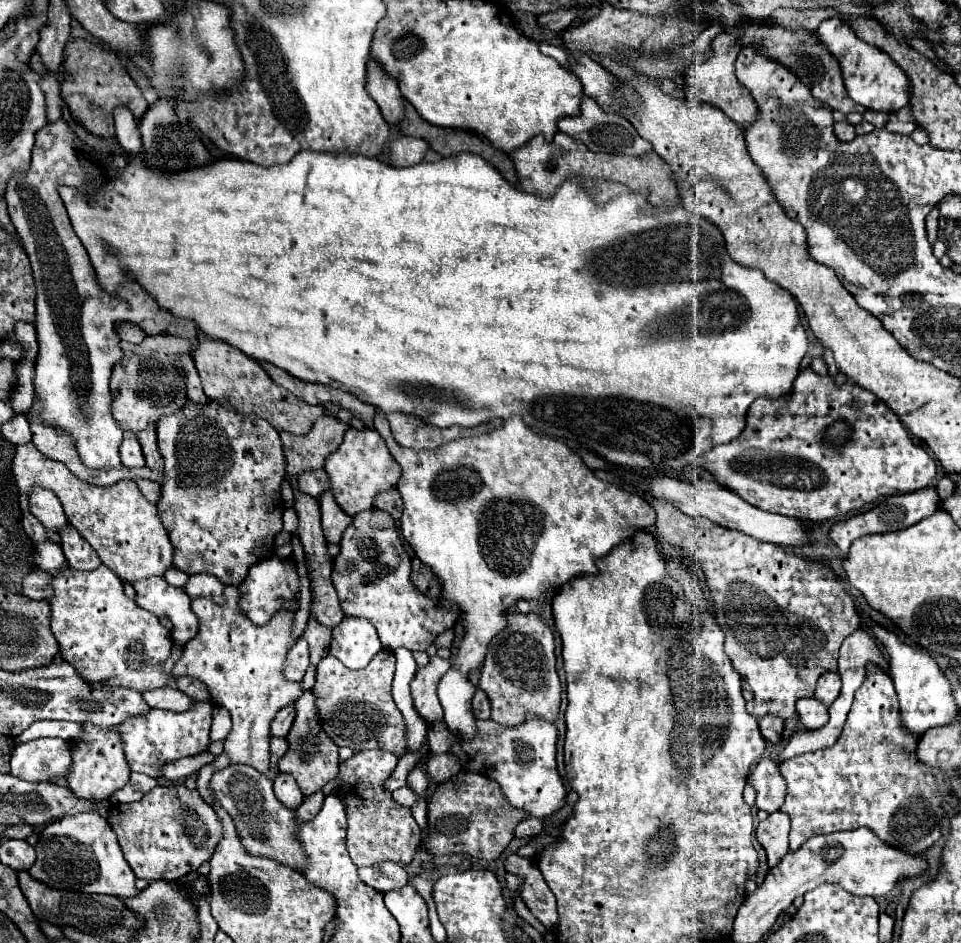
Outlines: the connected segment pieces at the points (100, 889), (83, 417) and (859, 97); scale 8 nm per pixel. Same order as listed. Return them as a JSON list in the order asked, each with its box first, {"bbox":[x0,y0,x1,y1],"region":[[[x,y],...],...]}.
[{"bbox":[29,811,139,899],"region":[[[93,811],[63,817],[47,825],[39,833],[35,851],[37,861],[29,869],[29,875],[49,887],[55,887],[59,891],[109,893],[121,899],[139,895],[139,889],[135,887],[137,877],[133,877],[133,871],[129,869],[129,863],[119,849],[113,829],[105,819],[101,819],[101,815]]]},{"bbox":[5,119,197,467],"region":[[[63,119],[45,125],[35,139],[27,175],[13,175],[5,195],[9,217],[31,261],[37,287],[35,327],[39,355],[35,363],[35,397],[25,417],[31,419],[37,415],[43,425],[71,435],[85,467],[121,467],[119,445],[123,441],[123,431],[111,415],[109,377],[123,353],[119,347],[121,339],[117,337],[117,325],[113,323],[129,321],[138,324],[147,335],[169,333],[187,337],[193,343],[197,343],[197,323],[161,309],[155,297],[151,297],[135,279],[125,281],[117,293],[107,293],[101,287],[87,251],[69,223],[65,205],[59,197],[59,187],[75,187],[89,195],[89,191],[103,185],[103,177],[91,179],[85,167],[87,159],[73,147],[75,133]]]},{"bbox":[815,19,909,111],"region":[[[841,19],[823,21],[815,33],[817,33],[817,39],[823,41],[823,45],[833,53],[833,57],[837,57],[845,87],[849,91],[849,97],[855,99],[855,103],[871,111],[897,111],[907,105],[909,79],[887,53],[857,39],[855,33]]]}]

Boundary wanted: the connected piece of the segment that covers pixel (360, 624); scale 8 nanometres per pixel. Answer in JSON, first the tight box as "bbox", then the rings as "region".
{"bbox":[331,617,381,669],"region":[[[345,617],[333,629],[331,655],[341,659],[349,669],[365,667],[379,651],[381,651],[379,637],[373,625],[365,619]]]}

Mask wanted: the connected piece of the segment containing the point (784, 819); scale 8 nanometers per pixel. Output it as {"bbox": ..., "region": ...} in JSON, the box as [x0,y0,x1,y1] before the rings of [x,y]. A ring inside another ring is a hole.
{"bbox":[757,811,789,867],"region":[[[781,811],[771,813],[765,821],[757,825],[757,841],[767,851],[769,867],[775,867],[779,859],[789,851],[789,817]]]}

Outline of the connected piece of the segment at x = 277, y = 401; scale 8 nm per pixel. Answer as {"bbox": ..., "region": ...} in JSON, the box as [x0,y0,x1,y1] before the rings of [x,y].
{"bbox":[193,339,325,435],"region":[[[205,339],[193,351],[193,361],[197,365],[203,391],[207,397],[225,401],[227,405],[231,405],[233,409],[239,409],[241,413],[259,415],[267,419],[277,431],[289,431],[295,435],[303,435],[325,413],[321,405],[309,405],[293,397],[287,389],[281,389],[277,383],[271,381],[271,377],[261,369],[261,365],[257,365],[255,359],[251,359],[249,355],[245,355],[243,351],[235,349],[233,345],[225,341]]]}

